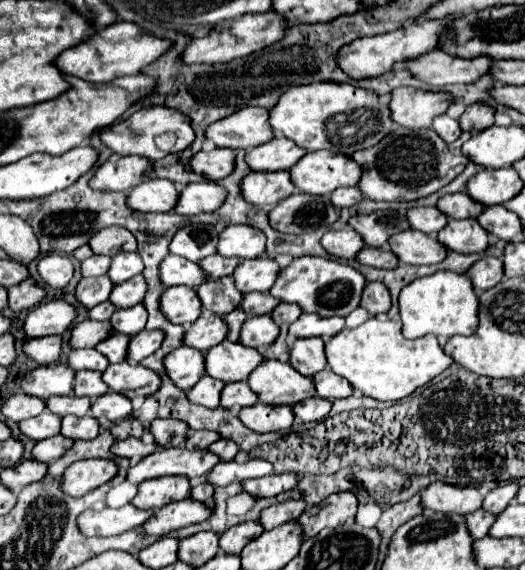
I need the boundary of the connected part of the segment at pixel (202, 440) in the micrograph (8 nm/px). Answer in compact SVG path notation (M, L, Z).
M199 430L199 432L193 432L187 442L185 442L185 448L187 450L195 450L195 448L209 448L215 440L219 440L221 436L217 432L209 432L209 430Z

